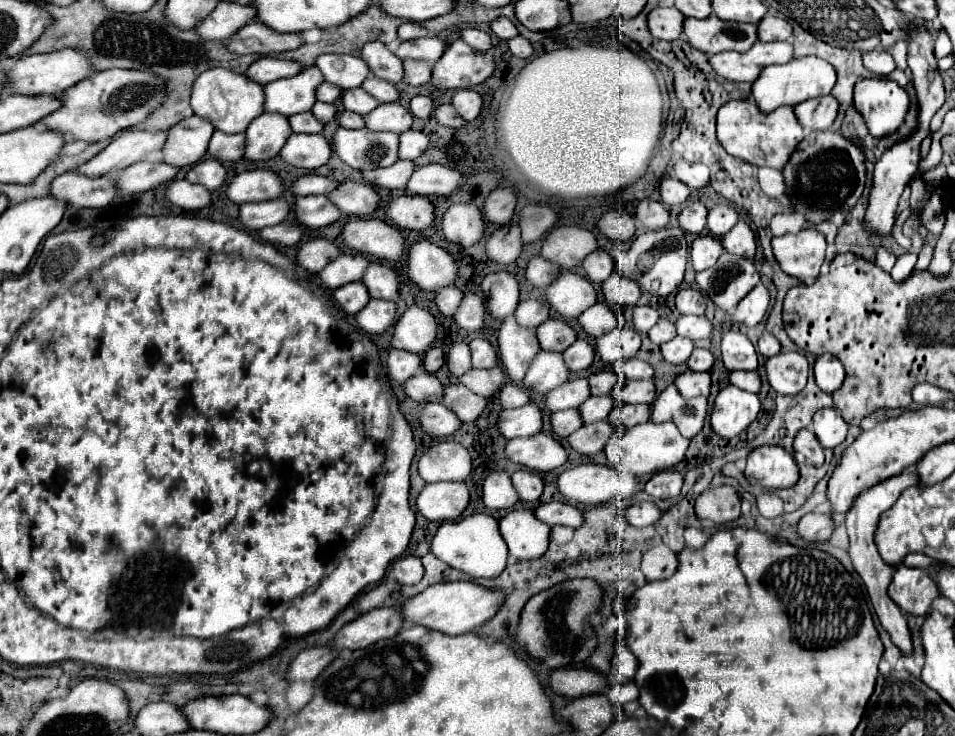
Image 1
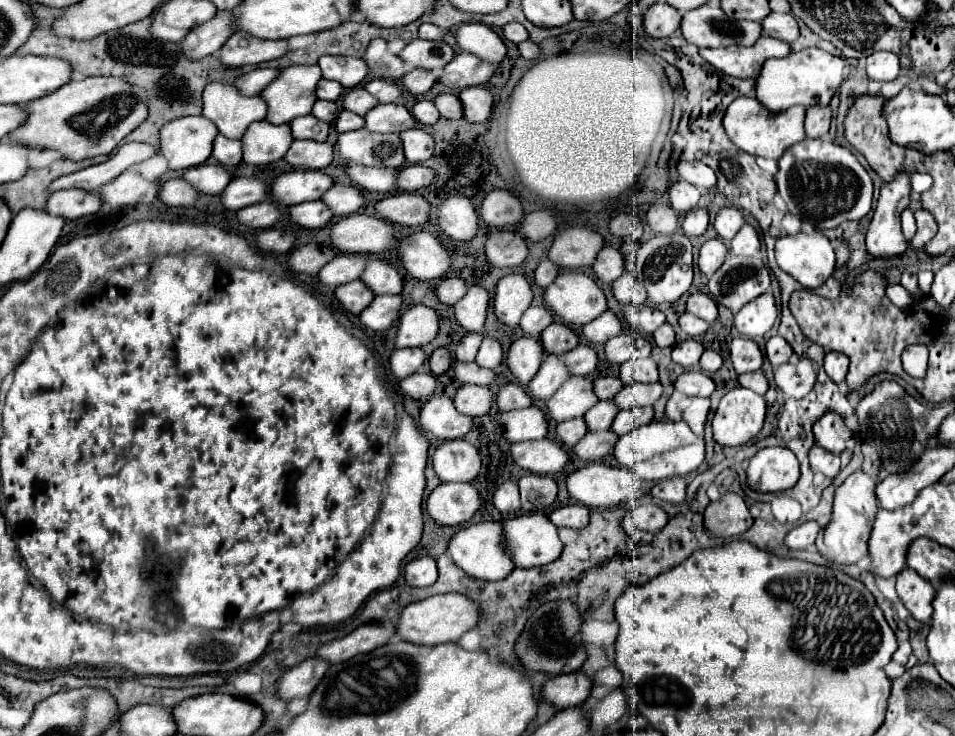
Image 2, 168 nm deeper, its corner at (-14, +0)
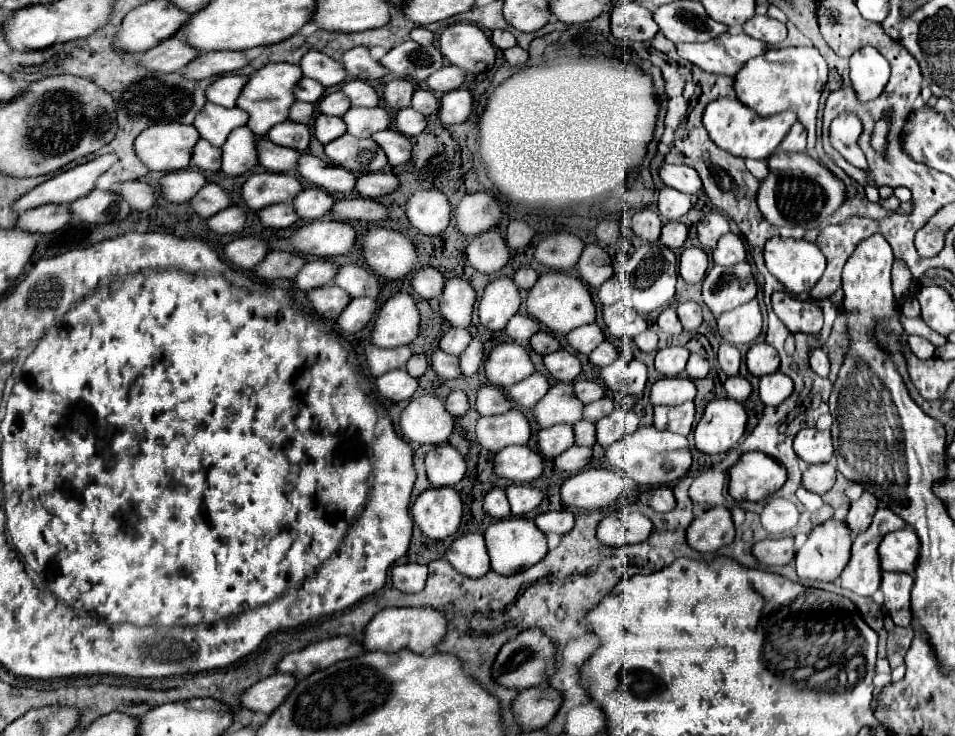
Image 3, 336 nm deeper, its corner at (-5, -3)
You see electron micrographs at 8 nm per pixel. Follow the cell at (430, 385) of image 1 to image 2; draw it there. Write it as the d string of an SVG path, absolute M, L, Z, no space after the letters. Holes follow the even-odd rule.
M413 373L411 377L405 377L399 381L399 389L403 395L411 399L427 399L433 395L437 385L437 379L431 373Z

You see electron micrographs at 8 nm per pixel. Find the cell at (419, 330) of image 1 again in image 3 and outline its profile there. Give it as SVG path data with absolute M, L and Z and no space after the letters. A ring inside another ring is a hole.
M398 292L386 300L376 316L372 344L378 348L398 348L414 342L420 330L420 314L410 294Z

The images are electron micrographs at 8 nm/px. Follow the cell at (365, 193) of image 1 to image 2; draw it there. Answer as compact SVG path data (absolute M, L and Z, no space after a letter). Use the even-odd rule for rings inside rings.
M335 183L331 189L327 189L327 193L323 193L321 201L333 211L335 217L347 217L347 215L355 213L357 209L361 209L363 195L353 185Z

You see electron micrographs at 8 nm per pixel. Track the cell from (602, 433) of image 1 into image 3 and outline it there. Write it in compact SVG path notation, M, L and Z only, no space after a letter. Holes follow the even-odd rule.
M574 444L564 454L560 454L554 460L554 464L562 472L580 472L590 462L590 456L592 456L592 448L582 448L582 446Z

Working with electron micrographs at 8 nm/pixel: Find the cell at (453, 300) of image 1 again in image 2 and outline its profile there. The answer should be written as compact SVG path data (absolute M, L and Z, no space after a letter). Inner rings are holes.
M445 277L435 287L439 301L445 305L455 305L455 301L463 297L463 291L467 291L467 285L459 277Z

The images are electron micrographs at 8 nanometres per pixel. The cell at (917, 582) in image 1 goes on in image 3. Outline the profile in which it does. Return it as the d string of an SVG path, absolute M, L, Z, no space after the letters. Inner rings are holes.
M882 572L882 592L884 592L884 608L896 622L908 626L912 620L904 620L902 612L910 610L910 590L914 578L910 574L898 572Z

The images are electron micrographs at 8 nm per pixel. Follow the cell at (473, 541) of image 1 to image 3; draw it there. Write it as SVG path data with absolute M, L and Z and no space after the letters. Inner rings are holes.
M470 532L452 542L446 550L446 560L454 566L456 572L462 572L468 578L480 578L490 572L490 560L480 532Z

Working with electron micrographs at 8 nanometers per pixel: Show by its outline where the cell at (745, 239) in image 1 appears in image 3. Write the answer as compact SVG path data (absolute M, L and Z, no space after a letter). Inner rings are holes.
M728 232L718 240L718 246L714 248L712 258L716 264L724 264L724 266L742 262L746 260L746 246L738 234Z

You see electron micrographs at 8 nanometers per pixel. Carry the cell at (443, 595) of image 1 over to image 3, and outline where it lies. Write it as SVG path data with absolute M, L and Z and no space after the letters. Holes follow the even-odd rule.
M388 608L378 612L370 620L370 624L364 630L362 644L370 650L382 650L382 652L398 652L402 648L408 648L416 654L424 654L426 650L436 648L442 638L446 636L446 616L444 612L438 612L436 608Z

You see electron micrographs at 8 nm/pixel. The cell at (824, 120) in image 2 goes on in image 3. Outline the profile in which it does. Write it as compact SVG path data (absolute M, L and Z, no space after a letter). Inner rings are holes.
M796 122L790 128L790 134L782 140L780 148L786 152L804 152L806 150L806 128L804 128L804 124Z

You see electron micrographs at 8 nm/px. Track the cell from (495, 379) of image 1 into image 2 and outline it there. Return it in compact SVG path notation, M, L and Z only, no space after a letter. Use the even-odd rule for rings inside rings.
M455 361L453 365L455 369L455 377L461 383L473 383L473 385L489 385L495 381L495 373L491 369L483 369L477 363L463 363L463 361Z

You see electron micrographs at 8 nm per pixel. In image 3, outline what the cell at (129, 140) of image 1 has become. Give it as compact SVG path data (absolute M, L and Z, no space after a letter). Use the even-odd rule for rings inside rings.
M104 154L90 162L78 164L70 170L64 170L58 176L46 180L44 184L24 194L20 200L16 200L14 210L22 214L40 204L72 204L74 200L92 192L98 176L104 174L116 162L118 162L118 156Z

